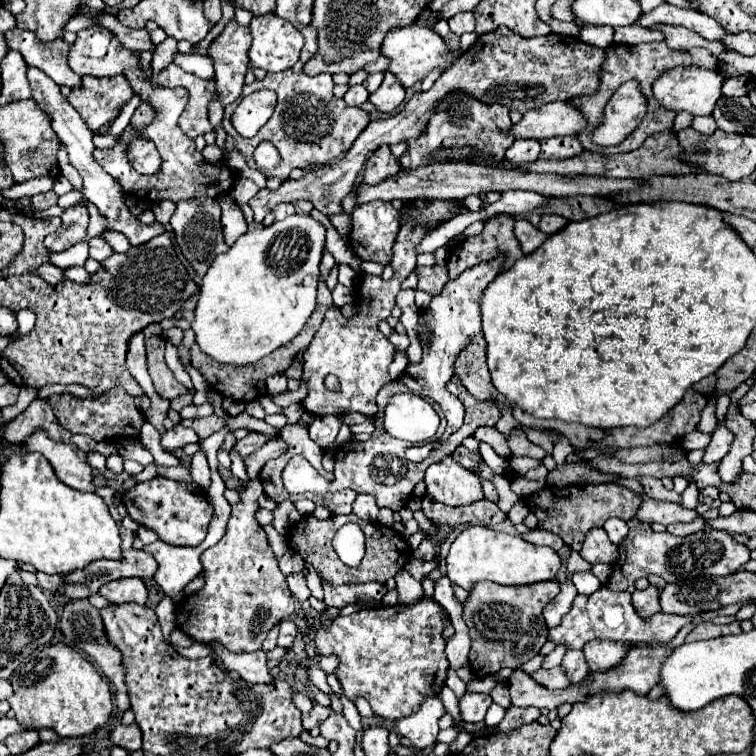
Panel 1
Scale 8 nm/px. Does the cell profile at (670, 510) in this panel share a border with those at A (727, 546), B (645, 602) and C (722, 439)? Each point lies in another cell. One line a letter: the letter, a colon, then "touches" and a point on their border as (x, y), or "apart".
A: touches (643, 520)
B: apart
C: apart

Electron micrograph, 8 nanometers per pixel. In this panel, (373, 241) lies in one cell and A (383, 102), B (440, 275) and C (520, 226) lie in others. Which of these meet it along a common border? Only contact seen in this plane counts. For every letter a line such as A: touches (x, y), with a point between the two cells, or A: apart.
A: apart
B: apart
C: apart

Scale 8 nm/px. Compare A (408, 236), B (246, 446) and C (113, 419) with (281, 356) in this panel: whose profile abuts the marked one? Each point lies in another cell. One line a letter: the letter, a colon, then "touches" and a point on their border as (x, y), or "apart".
A: touches (319, 325)
B: apart
C: apart

